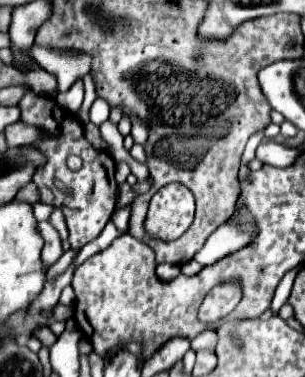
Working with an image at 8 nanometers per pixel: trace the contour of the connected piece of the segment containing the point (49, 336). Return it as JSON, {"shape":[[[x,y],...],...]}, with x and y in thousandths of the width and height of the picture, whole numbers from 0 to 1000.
{"shape":[[[141,862],[141,867],[121,867],[108,883],[102,883],[102,894],[115,894],[115,899],[128,899],[148,920],[167,920],[174,910],[180,910],[180,883],[154,867],[154,862]]]}

